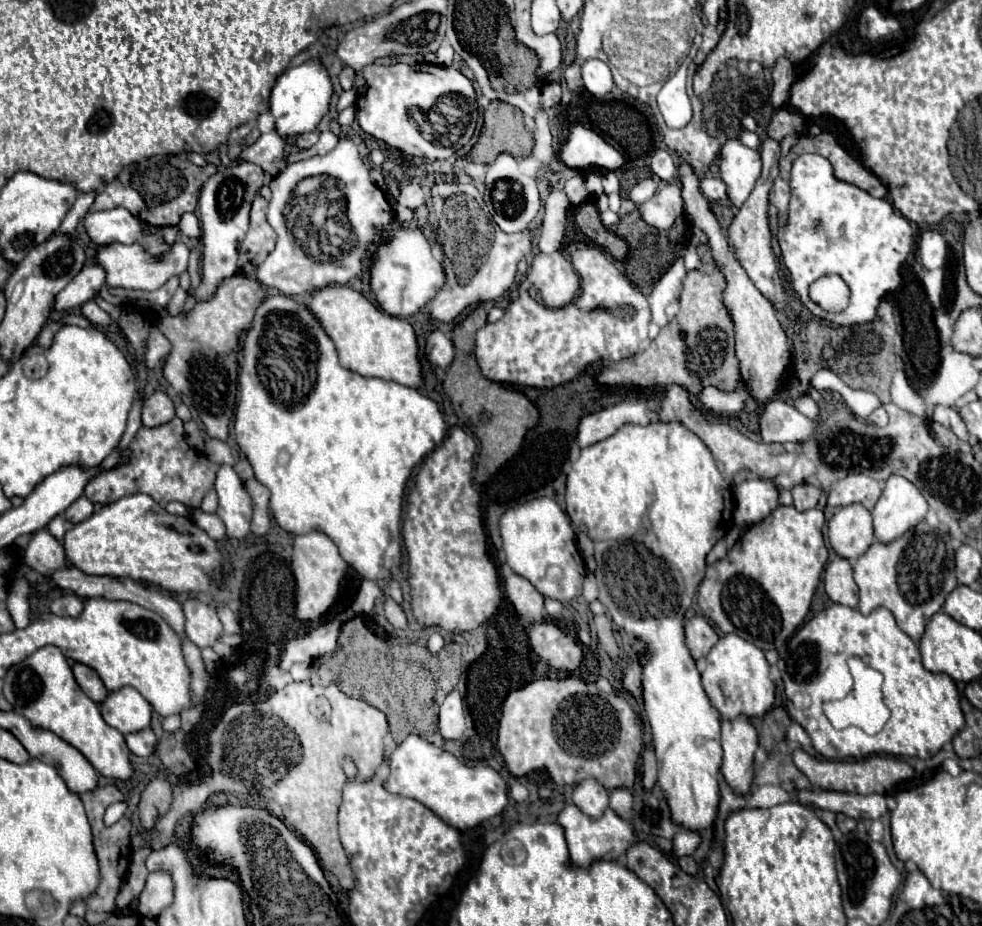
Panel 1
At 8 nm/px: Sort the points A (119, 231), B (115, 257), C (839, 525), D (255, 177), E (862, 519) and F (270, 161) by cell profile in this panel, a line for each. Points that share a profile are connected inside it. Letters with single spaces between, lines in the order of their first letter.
A
B
C E
D
F

